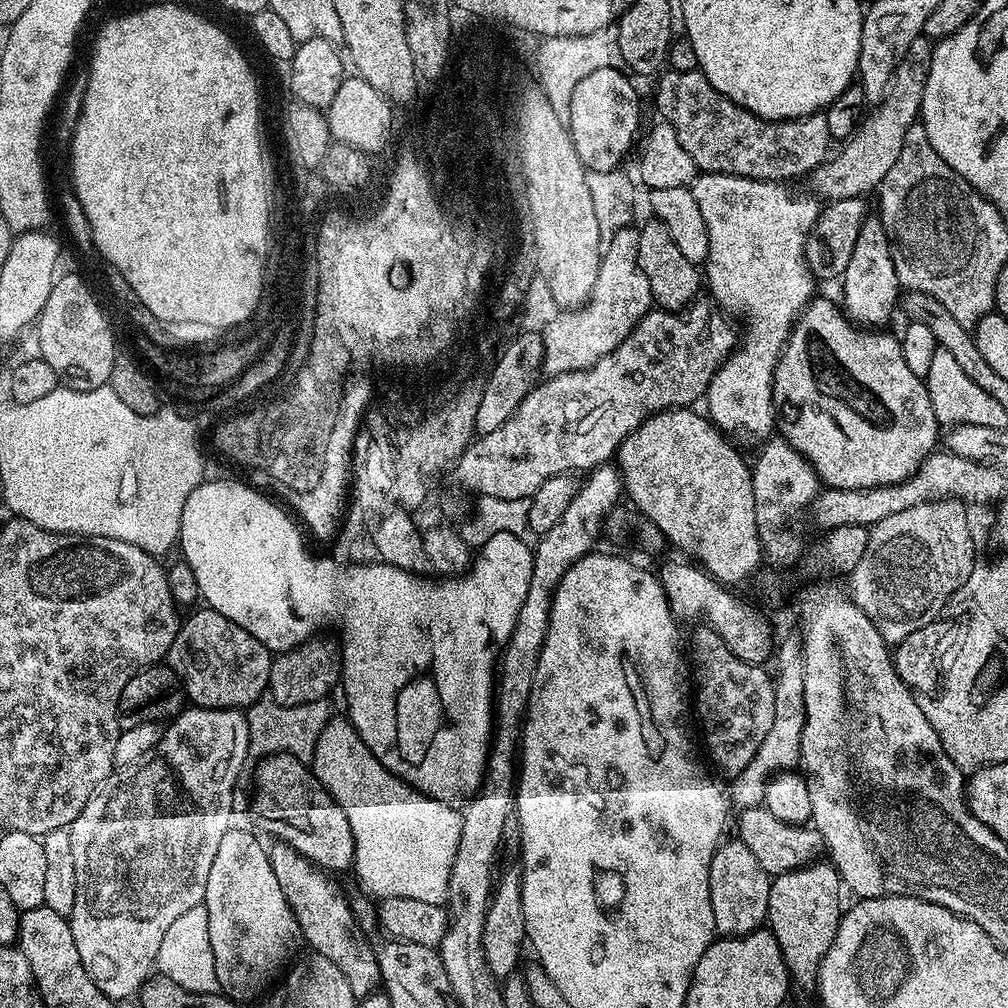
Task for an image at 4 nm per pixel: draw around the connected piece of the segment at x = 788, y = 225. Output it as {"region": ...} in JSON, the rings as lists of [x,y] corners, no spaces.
{"region":[[[724,172],[697,175],[690,187],[710,234],[710,250],[706,261],[707,287],[708,284],[712,287],[709,288],[710,294],[725,313],[744,319],[738,347],[716,369],[715,378],[708,388],[706,412],[712,423],[725,434],[745,432],[748,436],[768,438],[778,424],[776,399],[772,393],[776,367],[784,352],[784,345],[788,343],[792,325],[814,296],[814,277],[812,269],[808,267],[806,249],[812,228],[820,219],[822,204],[808,196],[795,196],[788,189],[791,187],[784,182],[751,180],[745,176],[727,176]]]}

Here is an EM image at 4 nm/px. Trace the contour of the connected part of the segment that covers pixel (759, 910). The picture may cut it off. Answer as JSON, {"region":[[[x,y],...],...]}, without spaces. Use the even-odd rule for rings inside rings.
{"region":[[[739,838],[721,843],[712,855],[710,862],[712,871],[712,909],[716,931],[721,937],[747,936],[755,932],[768,918],[768,903],[770,902],[770,886],[772,880],[768,873],[758,866],[758,858],[746,850]]]}

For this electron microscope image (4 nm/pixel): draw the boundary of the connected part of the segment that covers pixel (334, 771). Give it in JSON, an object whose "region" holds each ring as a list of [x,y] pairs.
{"region":[[[333,715],[321,731],[310,759],[310,767],[322,787],[336,799],[338,806],[342,806],[346,820],[350,822],[356,847],[354,872],[360,875],[361,882],[369,888],[367,891],[373,897],[417,899],[419,902],[443,905],[448,899],[448,883],[460,845],[463,815],[459,811],[455,812],[457,809],[453,805],[432,800],[386,770],[386,766],[378,762],[366,742],[362,742],[352,721],[340,716]]]}

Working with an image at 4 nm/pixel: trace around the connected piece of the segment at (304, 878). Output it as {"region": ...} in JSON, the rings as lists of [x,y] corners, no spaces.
{"region":[[[281,842],[273,848],[269,847],[267,853],[268,866],[274,870],[276,884],[282,886],[284,900],[292,908],[292,918],[298,922],[303,943],[308,943],[315,955],[330,958],[330,962],[334,962],[334,966],[346,974],[346,982],[350,982],[350,990],[357,998],[375,993],[382,984],[380,964],[376,960],[376,952],[368,949],[354,931],[349,897],[344,897],[339,886],[332,884],[333,877],[327,871],[307,860],[291,844]]]}

